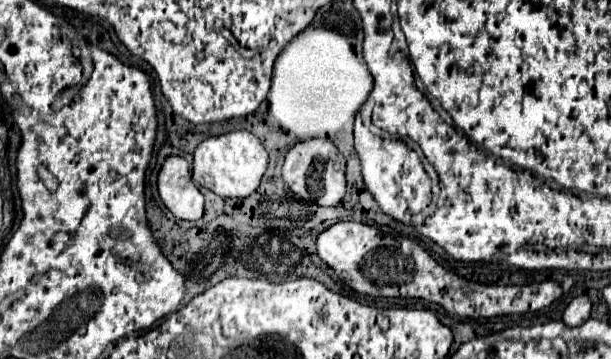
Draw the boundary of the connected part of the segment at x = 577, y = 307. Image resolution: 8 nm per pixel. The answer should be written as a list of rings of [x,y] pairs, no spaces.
[[[586,294],[576,296],[564,310],[562,320],[566,326],[580,326],[590,318],[590,310],[592,310],[592,302]]]

